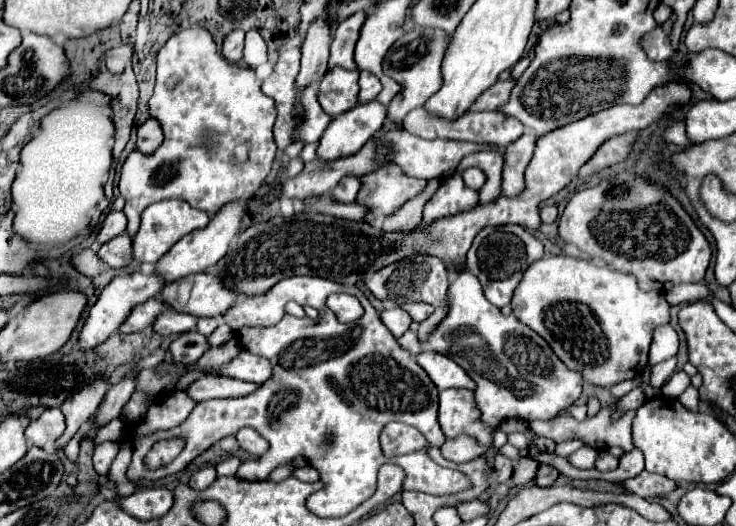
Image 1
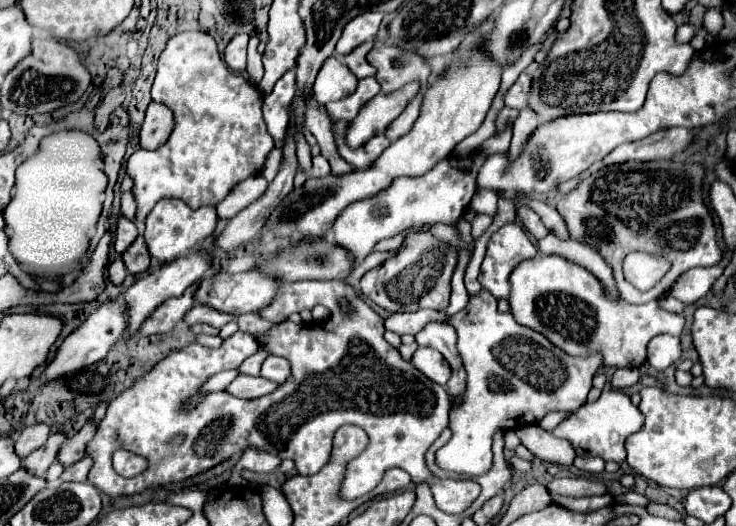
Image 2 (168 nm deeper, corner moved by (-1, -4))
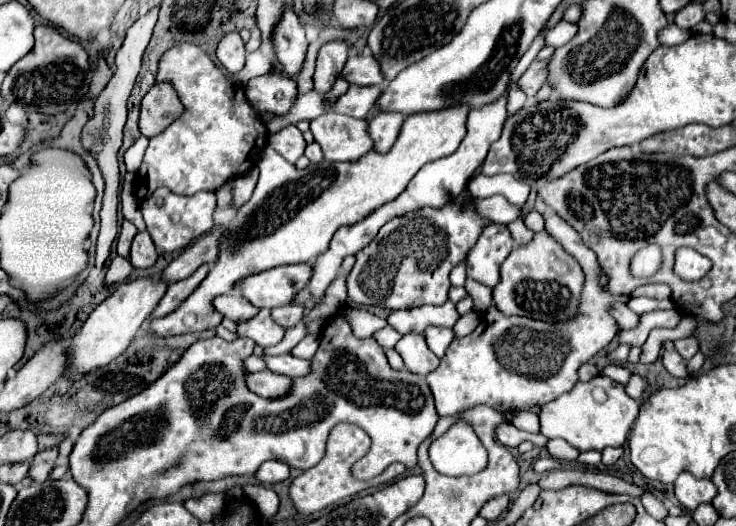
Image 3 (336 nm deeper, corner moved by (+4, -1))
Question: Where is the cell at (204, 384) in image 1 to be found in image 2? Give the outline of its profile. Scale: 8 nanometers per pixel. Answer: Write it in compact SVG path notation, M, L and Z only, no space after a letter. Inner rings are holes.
M241 374L227 386L227 392L237 396L237 398L251 400L251 398L257 398L257 396L271 394L277 388L279 388L277 382L269 382L263 376L245 376L245 374Z

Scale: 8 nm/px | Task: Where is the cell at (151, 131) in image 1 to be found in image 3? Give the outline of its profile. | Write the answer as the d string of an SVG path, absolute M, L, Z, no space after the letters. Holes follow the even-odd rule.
M170 83L154 85L142 99L140 133L148 139L160 135L174 119L182 115L184 107Z

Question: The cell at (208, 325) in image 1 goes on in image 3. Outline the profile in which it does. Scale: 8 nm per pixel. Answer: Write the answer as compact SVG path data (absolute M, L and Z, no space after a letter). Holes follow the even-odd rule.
M460 103L442 111L420 111L408 115L396 143L388 153L378 153L372 149L358 161L322 161L318 165L308 165L304 171L298 171L282 155L266 147L258 161L260 179L252 199L238 209L232 223L222 231L216 267L174 313L154 319L152 331L168 337L214 329L220 325L222 315L214 311L212 299L216 295L230 293L238 279L278 265L314 261L328 249L328 243L338 227L352 225L382 203L396 199L424 163L456 151L466 135L468 113L470 107Z

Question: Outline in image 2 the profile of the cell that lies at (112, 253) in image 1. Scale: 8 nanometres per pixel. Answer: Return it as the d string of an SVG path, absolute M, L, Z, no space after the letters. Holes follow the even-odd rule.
M139 234L137 240L125 250L125 254L123 254L121 258L123 258L123 262L125 262L125 266L127 266L127 270L129 270L131 274L141 274L141 272L145 272L145 270L149 268L151 254L149 254L149 250L147 250L145 240L143 240L141 234Z

